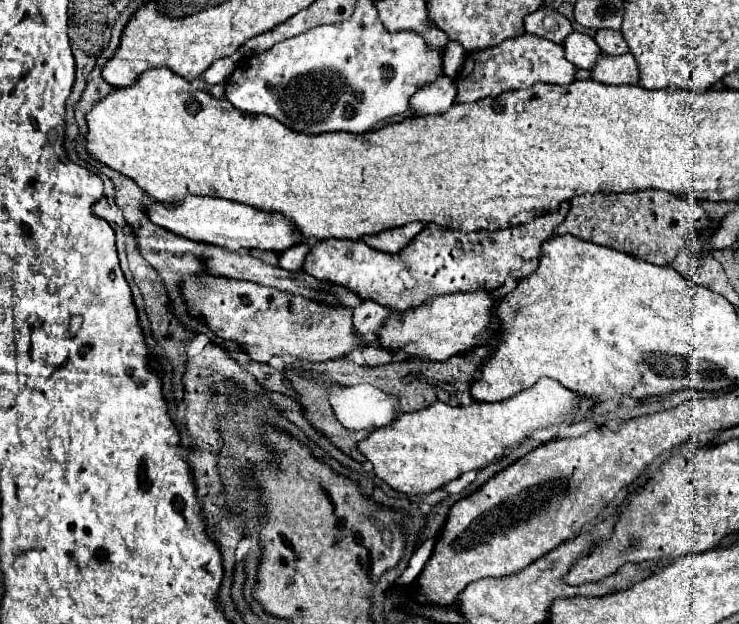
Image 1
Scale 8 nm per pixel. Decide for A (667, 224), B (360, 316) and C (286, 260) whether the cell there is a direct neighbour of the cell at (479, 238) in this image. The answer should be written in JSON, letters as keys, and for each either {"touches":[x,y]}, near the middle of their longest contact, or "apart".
{"A":{"touches":[563,219]},"B":{"touches":[379,303]},"C":{"touches":[305,257]}}

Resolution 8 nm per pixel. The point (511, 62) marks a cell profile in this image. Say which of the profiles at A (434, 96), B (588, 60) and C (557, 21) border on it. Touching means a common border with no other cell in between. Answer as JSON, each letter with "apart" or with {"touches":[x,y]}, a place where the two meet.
{"A":{"touches":[457,88]},"B":{"touches":[566,58]},"C":{"touches":[543,38]}}

